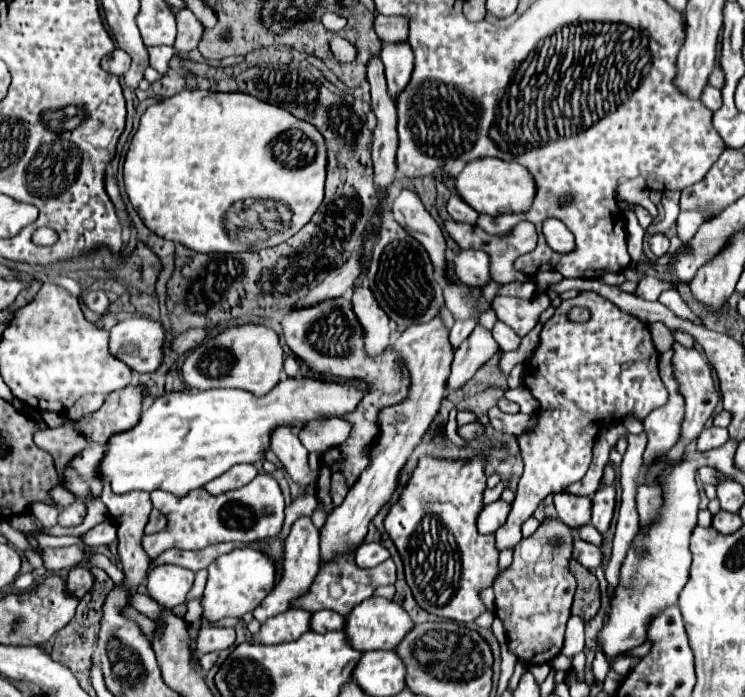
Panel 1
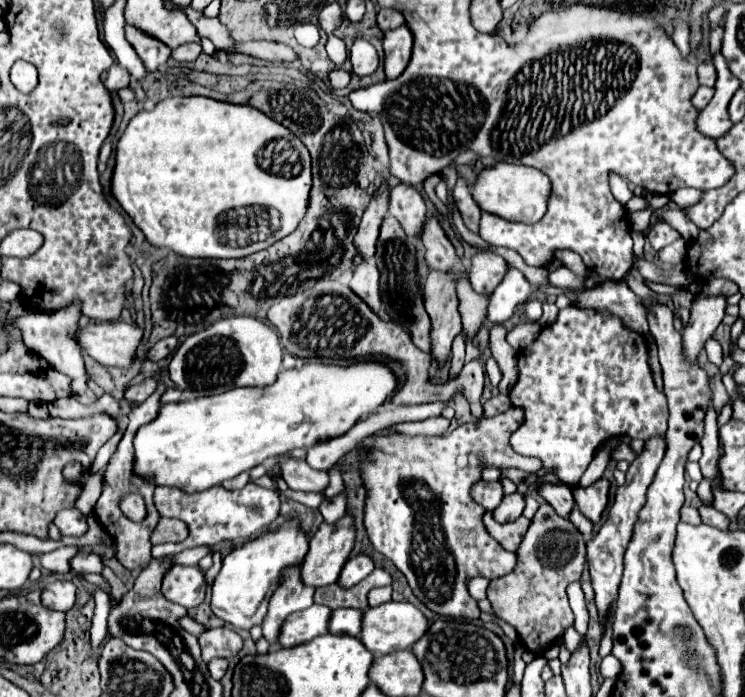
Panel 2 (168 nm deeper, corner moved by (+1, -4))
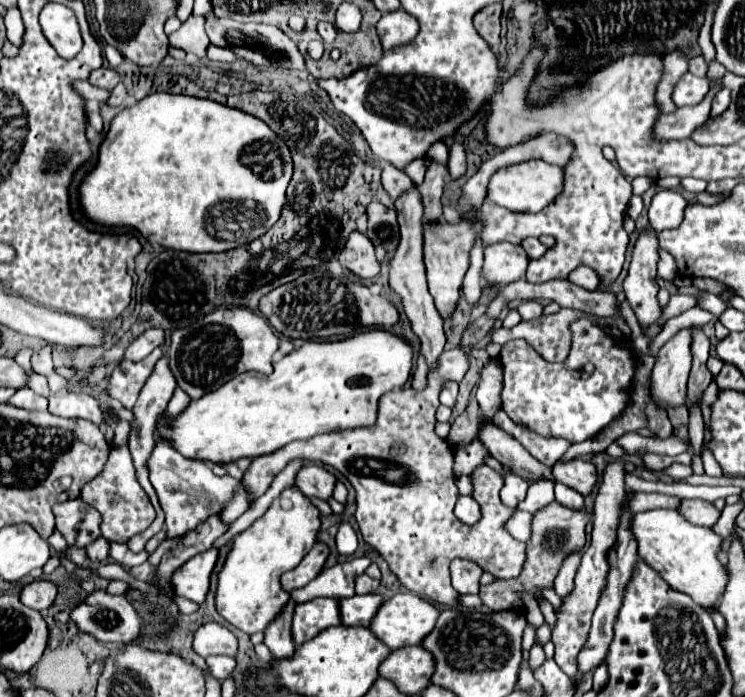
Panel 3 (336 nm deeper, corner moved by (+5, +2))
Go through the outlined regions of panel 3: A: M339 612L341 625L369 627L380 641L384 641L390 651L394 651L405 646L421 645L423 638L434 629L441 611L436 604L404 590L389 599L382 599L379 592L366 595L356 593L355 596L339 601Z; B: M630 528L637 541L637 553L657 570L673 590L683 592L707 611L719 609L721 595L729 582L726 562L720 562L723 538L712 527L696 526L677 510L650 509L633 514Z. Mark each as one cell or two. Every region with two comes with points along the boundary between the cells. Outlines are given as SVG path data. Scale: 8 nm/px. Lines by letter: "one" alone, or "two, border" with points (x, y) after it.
A: two, border (383, 599), (371, 618), (369, 627)
B: one

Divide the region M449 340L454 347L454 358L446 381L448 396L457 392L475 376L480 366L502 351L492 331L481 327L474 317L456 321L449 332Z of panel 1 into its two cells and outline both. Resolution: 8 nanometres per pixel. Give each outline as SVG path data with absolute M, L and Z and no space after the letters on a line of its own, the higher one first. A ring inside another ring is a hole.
M474 317L456 321L449 332L449 340L452 347L454 349L458 348L462 344L462 340L466 340L478 324L479 320L474 319Z
M478 324L473 333L454 349L454 358L446 381L446 395L457 392L475 376L480 366L501 351L498 342L492 336L492 331Z

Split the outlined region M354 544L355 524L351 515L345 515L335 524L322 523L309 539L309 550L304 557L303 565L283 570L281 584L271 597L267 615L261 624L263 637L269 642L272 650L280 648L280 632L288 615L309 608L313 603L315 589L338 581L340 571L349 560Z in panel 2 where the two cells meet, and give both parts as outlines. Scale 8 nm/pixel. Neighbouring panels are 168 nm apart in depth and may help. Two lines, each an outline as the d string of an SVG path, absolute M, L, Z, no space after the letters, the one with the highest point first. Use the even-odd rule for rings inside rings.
M345 515L335 524L322 523L315 534L309 539L309 550L301 565L301 583L318 589L319 587L335 584L340 571L351 556L355 544L355 524L351 515Z
M301 565L284 569L281 584L269 601L261 629L272 650L280 648L280 632L288 615L305 610L313 603L315 588L301 583L300 570Z

